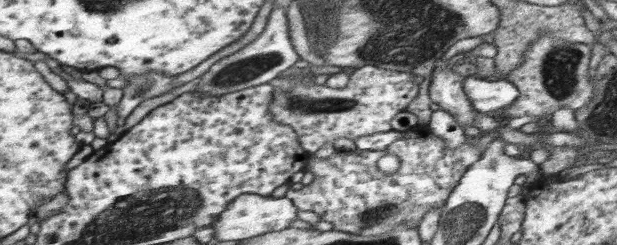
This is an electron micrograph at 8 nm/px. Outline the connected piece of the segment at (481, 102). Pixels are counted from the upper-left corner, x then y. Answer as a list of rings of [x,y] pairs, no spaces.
[[[468,76],[463,79],[463,91],[477,112],[489,113],[511,106],[519,98],[519,91],[512,82]]]

